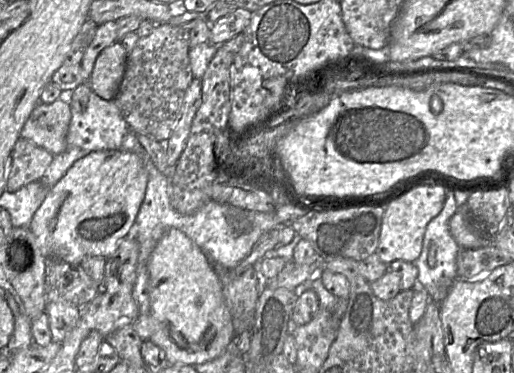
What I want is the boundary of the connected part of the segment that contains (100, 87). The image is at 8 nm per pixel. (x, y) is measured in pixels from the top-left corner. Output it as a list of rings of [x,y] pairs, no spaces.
[[[119,41],[103,49],[89,78],[91,90],[104,100],[113,100],[123,79],[128,54]]]

